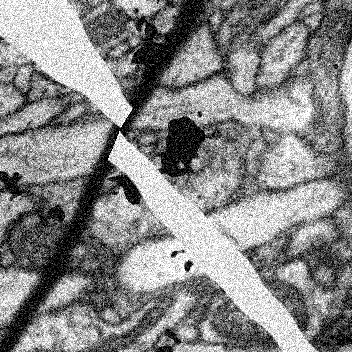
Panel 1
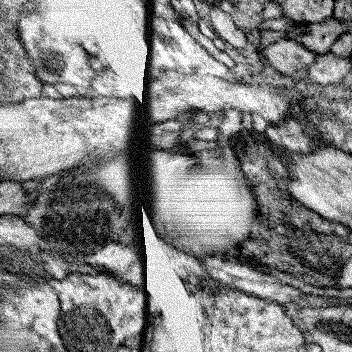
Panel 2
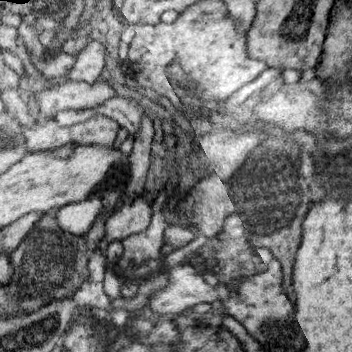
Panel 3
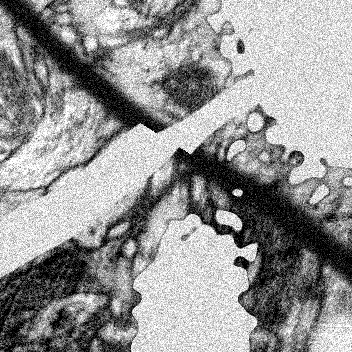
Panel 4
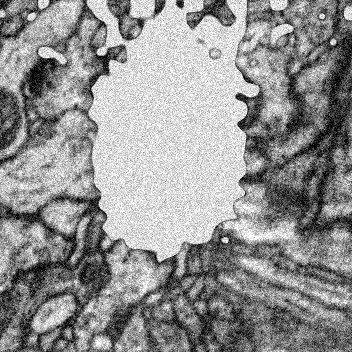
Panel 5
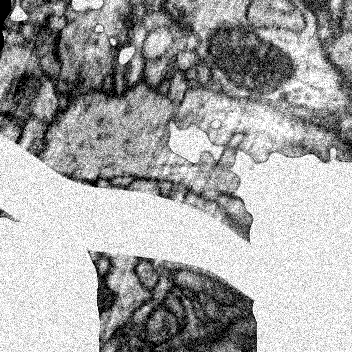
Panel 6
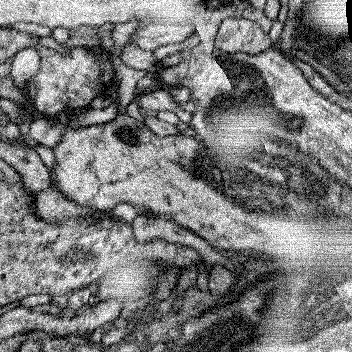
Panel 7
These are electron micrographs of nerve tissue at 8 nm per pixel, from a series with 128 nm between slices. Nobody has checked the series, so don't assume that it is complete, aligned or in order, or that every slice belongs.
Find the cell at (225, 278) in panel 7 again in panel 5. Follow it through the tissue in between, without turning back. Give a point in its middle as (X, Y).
(218, 307)

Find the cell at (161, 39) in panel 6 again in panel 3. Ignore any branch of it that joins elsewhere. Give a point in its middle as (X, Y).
(75, 96)

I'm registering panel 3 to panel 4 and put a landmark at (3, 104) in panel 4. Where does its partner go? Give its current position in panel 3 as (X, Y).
(1, 137)

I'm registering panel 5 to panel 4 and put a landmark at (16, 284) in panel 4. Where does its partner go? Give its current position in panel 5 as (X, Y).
(3, 285)

